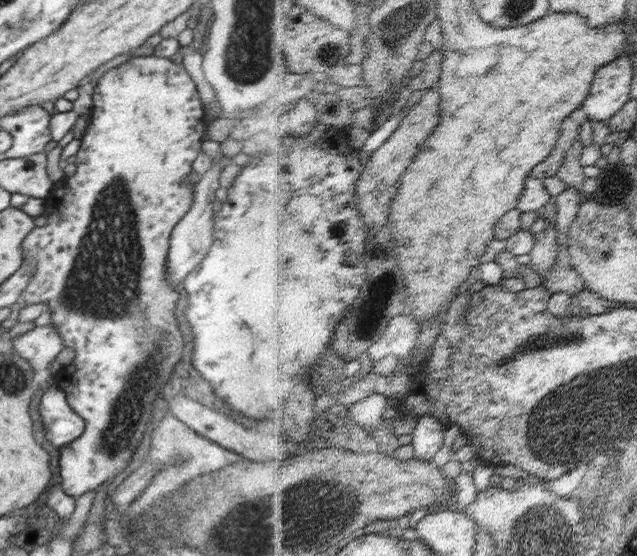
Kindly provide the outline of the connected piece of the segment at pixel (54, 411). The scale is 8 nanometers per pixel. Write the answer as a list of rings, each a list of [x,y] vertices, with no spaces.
[[[57,386],[48,387],[40,400],[40,416],[46,430],[46,438],[55,447],[69,445],[85,429],[85,422],[78,416]]]

